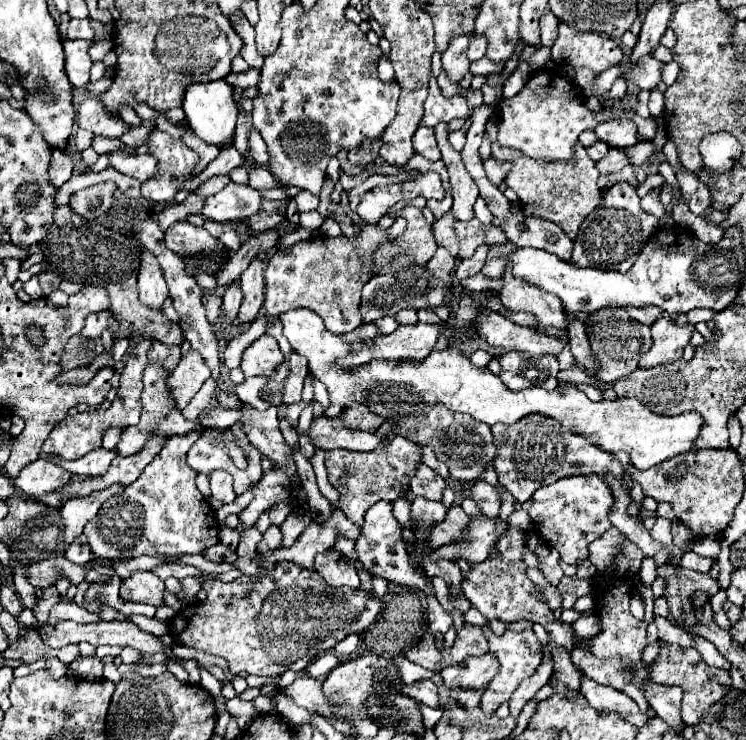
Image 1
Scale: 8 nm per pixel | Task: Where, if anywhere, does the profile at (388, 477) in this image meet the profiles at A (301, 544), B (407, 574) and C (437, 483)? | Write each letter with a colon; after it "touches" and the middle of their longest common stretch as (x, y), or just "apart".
A: touches (347, 517)
B: touches (371, 506)
C: touches (412, 474)

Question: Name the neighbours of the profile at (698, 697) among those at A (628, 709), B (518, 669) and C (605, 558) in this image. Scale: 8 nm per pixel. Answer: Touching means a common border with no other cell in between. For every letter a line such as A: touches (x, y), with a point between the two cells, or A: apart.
A: apart
B: apart
C: touches (649, 671)

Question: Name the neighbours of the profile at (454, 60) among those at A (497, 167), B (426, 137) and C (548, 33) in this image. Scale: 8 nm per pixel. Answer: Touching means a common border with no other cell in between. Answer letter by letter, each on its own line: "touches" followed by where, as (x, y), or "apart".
A: apart
B: apart
C: apart

